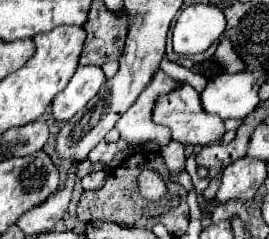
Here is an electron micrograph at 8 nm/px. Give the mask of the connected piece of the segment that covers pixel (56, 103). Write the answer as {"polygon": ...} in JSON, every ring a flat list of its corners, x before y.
{"polygon":[[86,65,78,67,72,75,68,87,56,95,52,101,52,113,58,121,68,121,76,115,94,95,98,95,100,87,106,83,106,77,100,67]]}

